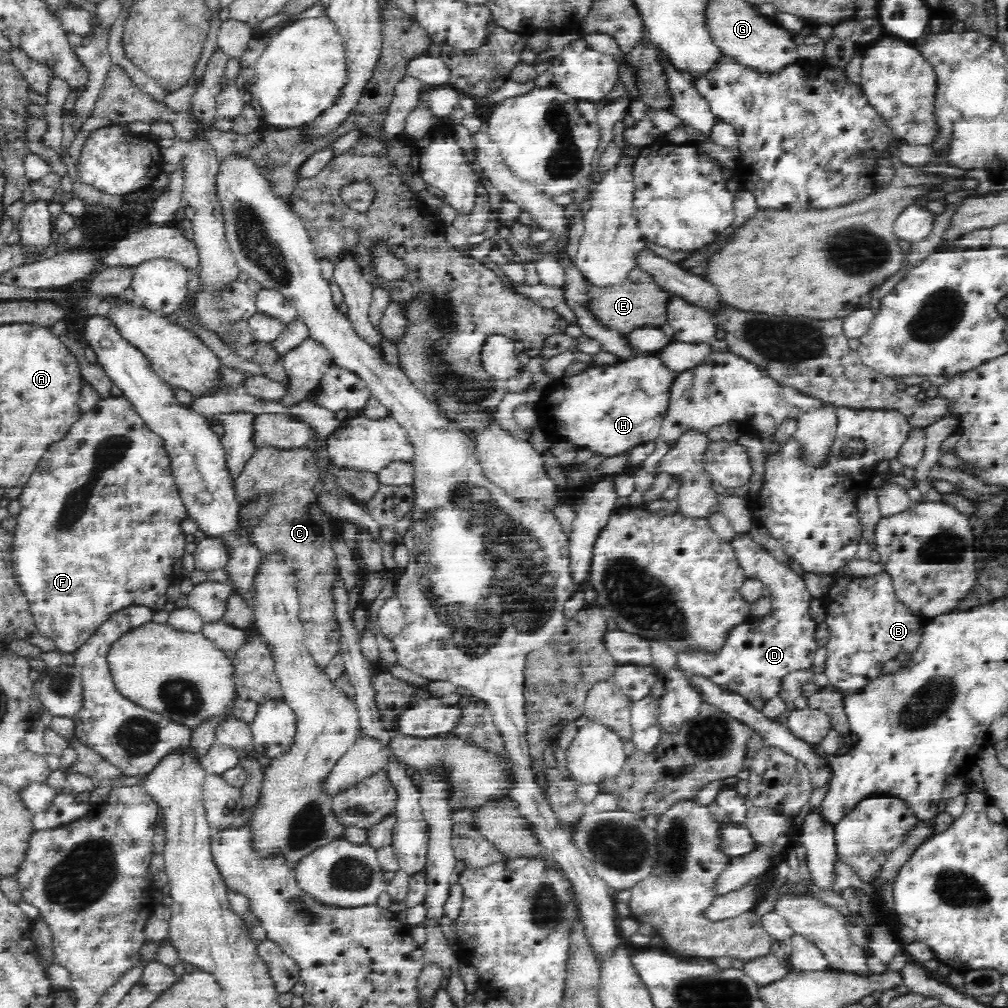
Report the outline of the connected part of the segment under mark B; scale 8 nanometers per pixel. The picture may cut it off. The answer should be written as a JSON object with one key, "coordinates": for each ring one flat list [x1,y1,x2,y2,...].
{"coordinates":[[883,571,874,577,834,578,824,597,825,621,830,638,826,644,824,674,830,685,844,697,860,694,866,685,881,675,883,666,900,652,918,648,924,622,918,620,906,605,897,599,891,576]]}

